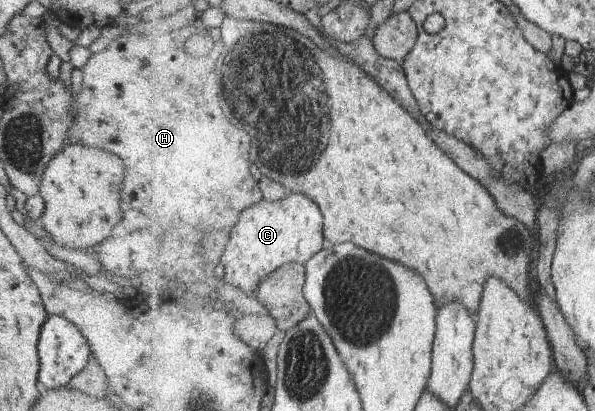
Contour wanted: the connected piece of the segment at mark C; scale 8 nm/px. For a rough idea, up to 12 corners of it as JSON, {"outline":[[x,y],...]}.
{"outline":[[309,196],[247,207],[230,231],[227,284],[255,295],[323,250]]}

